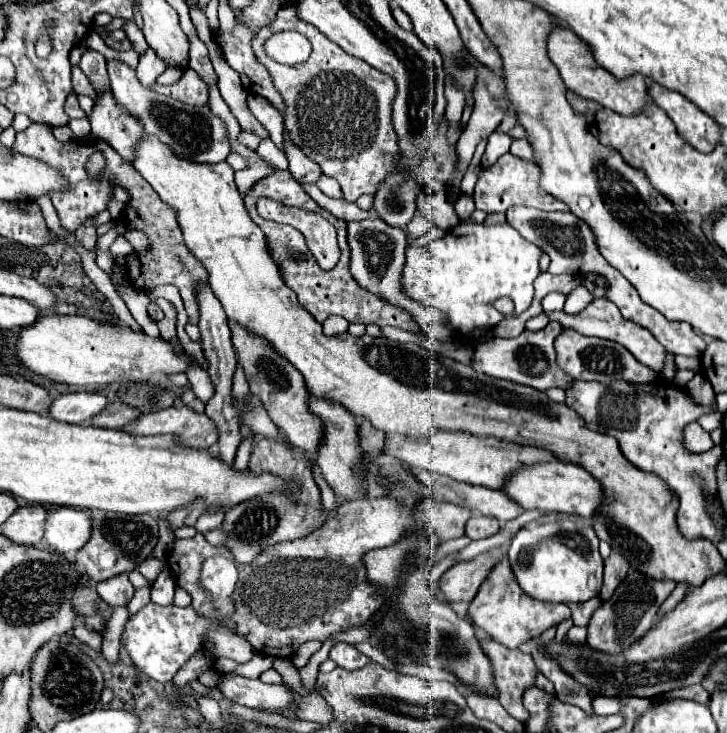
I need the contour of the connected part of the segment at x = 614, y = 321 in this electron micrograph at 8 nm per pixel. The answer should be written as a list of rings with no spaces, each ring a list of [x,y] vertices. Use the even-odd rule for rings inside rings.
[[[595,299],[583,311],[579,311],[577,315],[569,315],[565,311],[545,311],[545,315],[549,317],[549,321],[557,321],[565,329],[573,329],[573,331],[577,331],[581,335],[589,335],[589,337],[599,337],[599,339],[621,343],[639,363],[647,365],[655,373],[663,371],[663,359],[665,359],[663,345],[659,345],[659,341],[645,327],[641,327],[641,325],[637,325],[633,321],[623,319],[621,311],[609,299]]]

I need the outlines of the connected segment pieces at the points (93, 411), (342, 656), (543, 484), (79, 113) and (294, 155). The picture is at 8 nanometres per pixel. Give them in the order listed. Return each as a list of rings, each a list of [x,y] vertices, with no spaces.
[[[67,393],[53,401],[49,417],[65,423],[89,423],[91,417],[99,415],[107,407],[107,397],[99,393]]]
[[[335,643],[333,649],[331,649],[331,653],[329,653],[329,659],[333,659],[339,667],[349,669],[349,671],[361,669],[361,667],[365,667],[365,665],[369,663],[369,659],[367,659],[365,655],[361,655],[361,653],[359,653],[353,645],[349,645],[349,643]]]
[[[539,463],[519,469],[507,483],[505,493],[523,509],[539,509],[543,513],[571,513],[591,519],[605,501],[603,485],[583,467],[569,463]]]
[[[71,93],[71,95],[67,97],[67,101],[65,101],[65,113],[67,113],[71,119],[83,119],[83,117],[87,117],[85,111],[79,107],[79,101],[77,101],[77,95],[75,95],[75,93]]]
[[[283,131],[283,151],[285,157],[289,161],[289,171],[291,175],[299,181],[299,183],[315,183],[321,177],[321,169],[319,165],[315,165],[315,161],[311,161],[289,137],[287,131]]]

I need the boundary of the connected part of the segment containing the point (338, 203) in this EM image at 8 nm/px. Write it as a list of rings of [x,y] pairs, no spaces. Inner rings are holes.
[[[301,185],[305,189],[305,193],[315,199],[323,209],[331,211],[337,218],[343,219],[345,222],[360,221],[369,219],[369,217],[375,217],[375,211],[369,209],[369,211],[363,211],[359,209],[356,203],[350,203],[344,199],[333,199],[327,197],[324,193],[319,191],[317,185]]]

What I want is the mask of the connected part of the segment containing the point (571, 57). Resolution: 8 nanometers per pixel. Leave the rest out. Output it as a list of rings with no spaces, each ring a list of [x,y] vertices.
[[[555,27],[549,35],[549,43],[547,43],[547,51],[549,51],[549,59],[555,63],[555,67],[559,69],[565,85],[585,97],[585,99],[593,99],[597,103],[601,103],[603,107],[619,113],[619,115],[639,115],[643,111],[643,107],[649,101],[647,95],[647,83],[643,75],[633,75],[627,79],[617,79],[611,73],[607,73],[593,57],[589,45],[579,39],[569,27]]]

